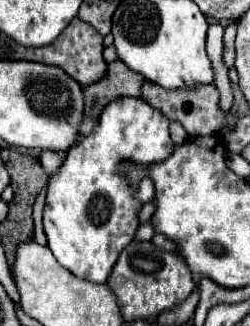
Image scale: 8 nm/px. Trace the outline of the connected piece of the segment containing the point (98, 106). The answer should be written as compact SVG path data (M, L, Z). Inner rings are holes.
M122 61L108 63L108 75L102 81L84 87L86 109L84 109L84 121L80 133L90 135L94 131L94 125L98 123L104 107L110 101L120 97L140 97L142 83L144 77L130 71Z

